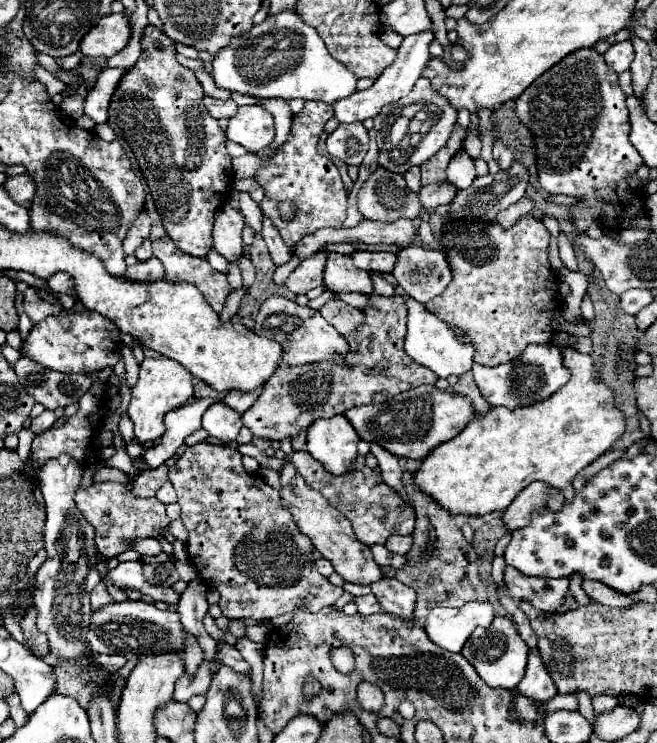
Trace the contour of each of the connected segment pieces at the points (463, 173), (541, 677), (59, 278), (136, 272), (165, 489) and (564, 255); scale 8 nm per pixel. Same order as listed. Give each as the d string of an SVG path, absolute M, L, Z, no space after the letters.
M460 150L448 164L446 168L446 176L452 184L456 184L460 190L470 186L472 180L476 178L476 170L474 170L474 160L464 152Z
M534 650L528 654L526 674L518 684L518 692L536 702L546 702L556 694L556 686L552 686L552 678L548 678L548 672L544 670L544 662L540 662L538 652Z
M54 274L52 278L46 278L46 284L48 284L54 292L76 296L76 292L72 290L72 278L68 278L68 274Z
M156 258L148 262L136 262L134 266L128 268L126 278L134 282L158 282L164 278L164 266Z
M166 482L166 484L156 492L156 498L158 498L162 504L172 504L172 502L176 502L174 486L172 486L170 482Z
M560 231L558 237L558 248L560 258L566 268L570 268L570 270L578 270L578 266L576 266L576 255L574 249L570 246L570 240L562 231Z

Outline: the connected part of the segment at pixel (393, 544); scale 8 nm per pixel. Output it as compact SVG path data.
M394 534L394 536L390 536L388 540L386 540L386 548L392 552L392 554L406 554L408 550L410 550L410 544L412 544L412 536L408 534L408 536L398 536L398 534Z

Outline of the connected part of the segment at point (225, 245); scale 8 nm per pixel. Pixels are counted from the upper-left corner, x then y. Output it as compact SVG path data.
M230 204L222 206L222 210L216 214L212 242L214 248L232 262L236 262L236 258L242 256L242 228L244 218L240 210L234 210Z

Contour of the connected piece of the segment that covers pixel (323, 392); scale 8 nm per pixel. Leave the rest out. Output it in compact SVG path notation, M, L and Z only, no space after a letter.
M370 294L370 304L364 308L364 312L366 312L366 322L354 334L346 336L346 340L350 342L350 348L352 348L352 354L348 354L346 362L352 368L344 368L344 366L338 366L332 362L316 362L316 364L306 364L306 366L284 366L282 364L276 370L276 374L268 380L268 384L264 386L262 394L252 404L252 408L248 408L242 414L244 426L256 438L268 438L268 440L292 438L292 436L300 434L302 430L306 430L318 418L332 418L336 414L344 414L344 410L348 410L352 406L380 404L380 402L386 402L388 398L392 398L400 392L412 390L420 384L434 384L436 382L436 374L432 370L412 362L412 358L408 358L404 352L406 306L400 296L384 298L378 294Z

